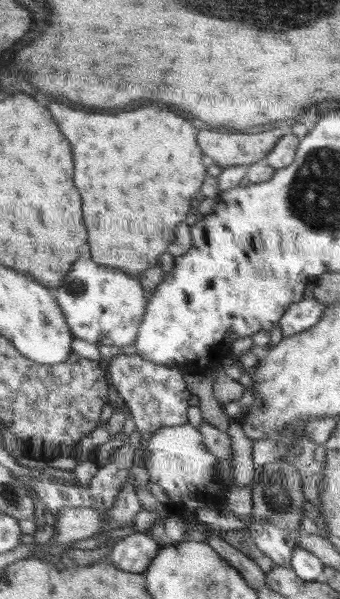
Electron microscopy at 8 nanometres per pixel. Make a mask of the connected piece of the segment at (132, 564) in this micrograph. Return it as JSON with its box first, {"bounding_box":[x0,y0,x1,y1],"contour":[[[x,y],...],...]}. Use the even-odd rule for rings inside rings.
{"bounding_box":[108,532,160,574],"contour":[[[142,532],[126,536],[113,545],[108,559],[121,570],[142,574],[156,557],[160,545]]]}

